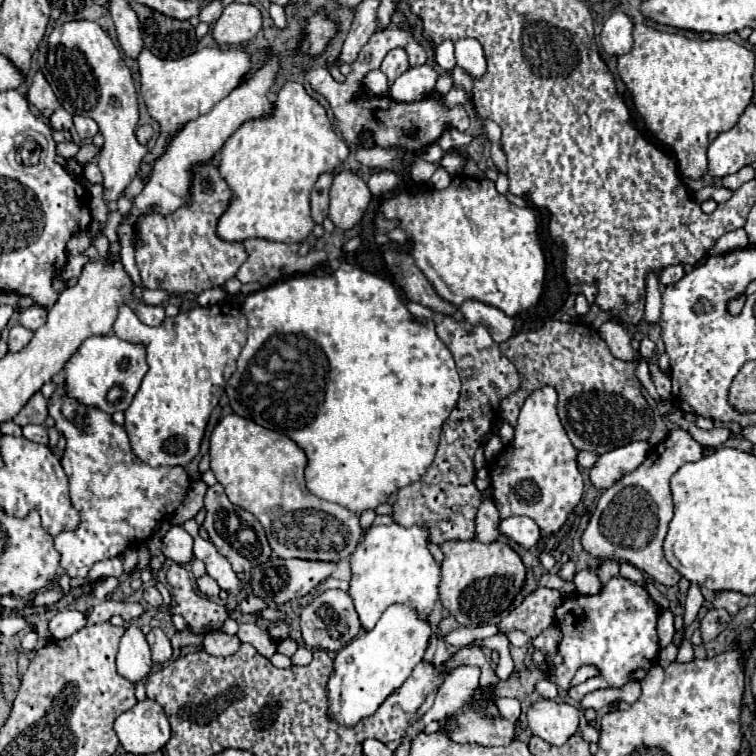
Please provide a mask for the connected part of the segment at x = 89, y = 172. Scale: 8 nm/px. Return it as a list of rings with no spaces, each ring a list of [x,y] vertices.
[[[86,163],[86,165],[82,167],[82,173],[84,173],[84,177],[86,177],[90,183],[102,183],[102,173],[100,173],[100,169],[98,169],[96,163]]]

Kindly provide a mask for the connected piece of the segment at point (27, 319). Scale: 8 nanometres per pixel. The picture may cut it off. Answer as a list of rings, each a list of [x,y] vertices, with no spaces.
[[[32,305],[28,307],[22,315],[20,315],[20,323],[30,329],[30,331],[36,331],[38,327],[42,327],[46,323],[46,307],[42,305]]]

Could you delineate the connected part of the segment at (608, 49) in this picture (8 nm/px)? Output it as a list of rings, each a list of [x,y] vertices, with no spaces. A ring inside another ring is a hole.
[[[614,13],[602,27],[600,43],[606,55],[624,55],[632,49],[632,21],[624,13]]]

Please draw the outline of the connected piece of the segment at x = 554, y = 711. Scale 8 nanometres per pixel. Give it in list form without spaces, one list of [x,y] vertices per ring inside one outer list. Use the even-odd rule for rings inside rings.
[[[542,699],[528,709],[528,725],[534,735],[550,745],[564,745],[578,729],[578,709],[568,703]]]

